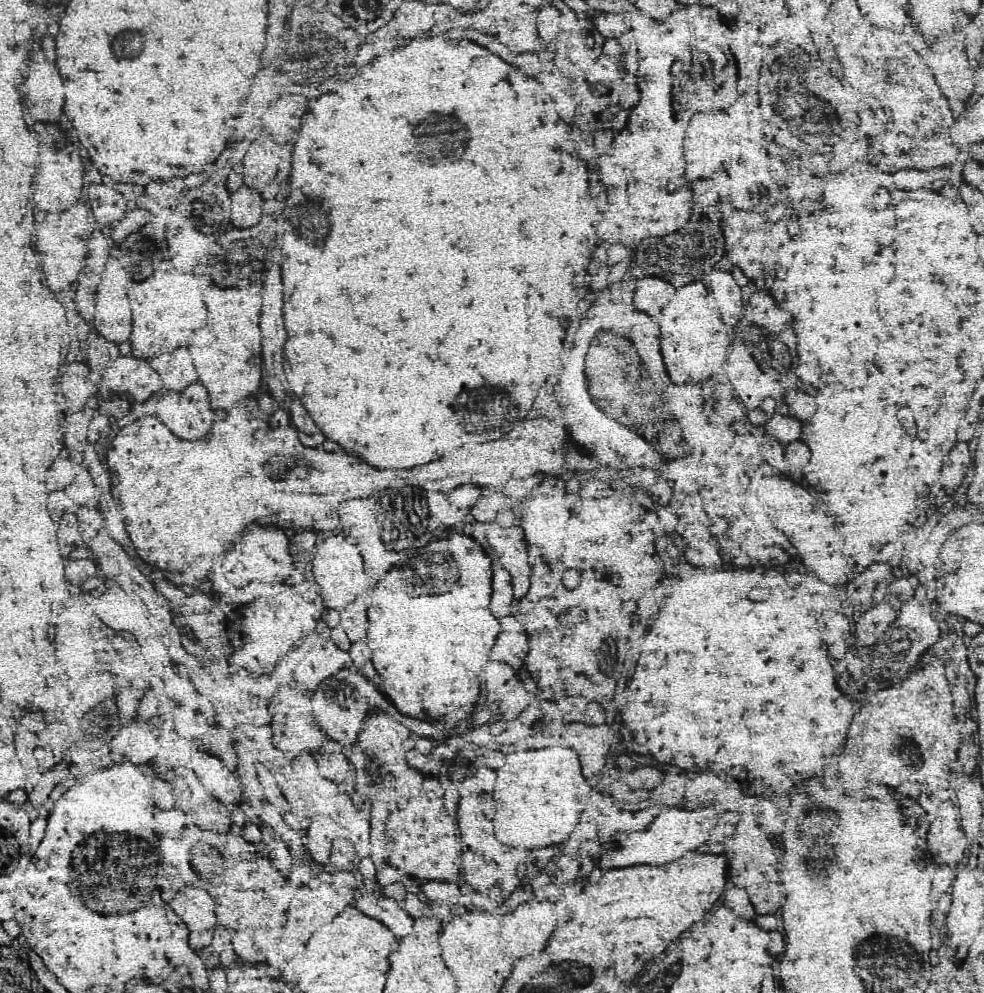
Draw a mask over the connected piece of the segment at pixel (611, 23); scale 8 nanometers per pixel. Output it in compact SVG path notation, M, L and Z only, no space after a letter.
M597 14L595 16L597 28L605 40L609 38L623 38L625 36L625 20L615 14Z

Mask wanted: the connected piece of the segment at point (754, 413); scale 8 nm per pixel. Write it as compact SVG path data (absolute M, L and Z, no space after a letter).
M759 408L757 410L744 411L744 416L746 423L754 428L761 428L766 423L766 415Z

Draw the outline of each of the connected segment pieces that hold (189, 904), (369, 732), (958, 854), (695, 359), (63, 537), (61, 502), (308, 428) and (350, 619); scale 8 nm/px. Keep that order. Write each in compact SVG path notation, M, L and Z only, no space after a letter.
M183 886L171 900L169 908L181 918L181 922L189 930L189 944L197 948L205 948L211 944L213 928L217 918L213 914L211 896L203 888Z
M385 714L369 716L365 728L357 734L353 748L349 752L351 762L351 778L357 792L369 802L381 802L389 810L395 810L401 802L413 798L423 786L425 772L417 770L413 762L405 756L405 744L393 728L393 720Z
M941 802L927 832L927 848L939 866L957 866L965 860L965 834L959 828L959 816L953 802Z
M687 284L677 290L669 306L659 314L657 324L661 328L661 356L671 380L681 384L697 384L711 378L727 360L727 334L715 320L711 308L711 296L701 284Z
M65 512L61 522L57 522L57 542L59 542L59 546L71 546L71 544L81 542L79 520L77 520L75 512Z
M53 490L49 492L49 514L53 520L59 520L61 510L71 506L71 500L63 494L63 490Z
M291 404L289 412L291 412L291 420L293 420L295 430L309 434L317 444L321 444L321 442L325 440L325 438L323 438L323 434L321 434L321 430L313 424L313 420L309 418L309 414L305 412L305 408L303 408L301 404Z
M361 600L351 602L349 606L345 606L341 612L341 628L345 630L345 634L349 636L349 640L355 642L363 642L367 636L367 606Z

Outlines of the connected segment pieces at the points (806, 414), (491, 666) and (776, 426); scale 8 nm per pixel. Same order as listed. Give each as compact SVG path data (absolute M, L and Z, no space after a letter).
M789 390L789 392L785 394L785 404L787 404L787 408L789 408L799 420L807 420L807 418L811 418L811 414L815 412L815 402L813 402L813 398L809 398L809 396L803 394L803 392L793 392L793 390Z
M489 660L483 666L483 672L485 672L485 688L489 692L495 692L495 688L509 678L509 668L505 664L501 664L501 662L491 662Z
M773 416L769 422L769 430L781 444L789 444L801 432L799 422L795 418L785 418L785 416Z

